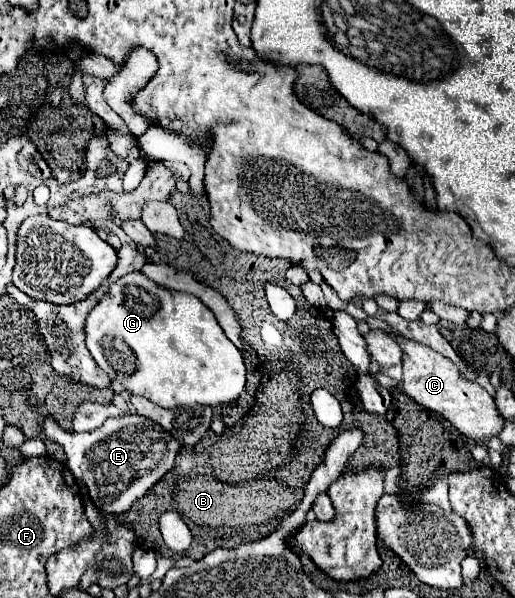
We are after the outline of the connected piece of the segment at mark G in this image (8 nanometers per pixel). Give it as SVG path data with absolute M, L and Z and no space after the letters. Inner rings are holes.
M139 271L111 283L109 293L89 313L85 333L87 349L111 381L119 381L129 393L141 395L163 409L227 405L245 389L245 365L241 351L227 339L223 327L219 327L219 321L215 319L215 313L195 295L161 287Z

